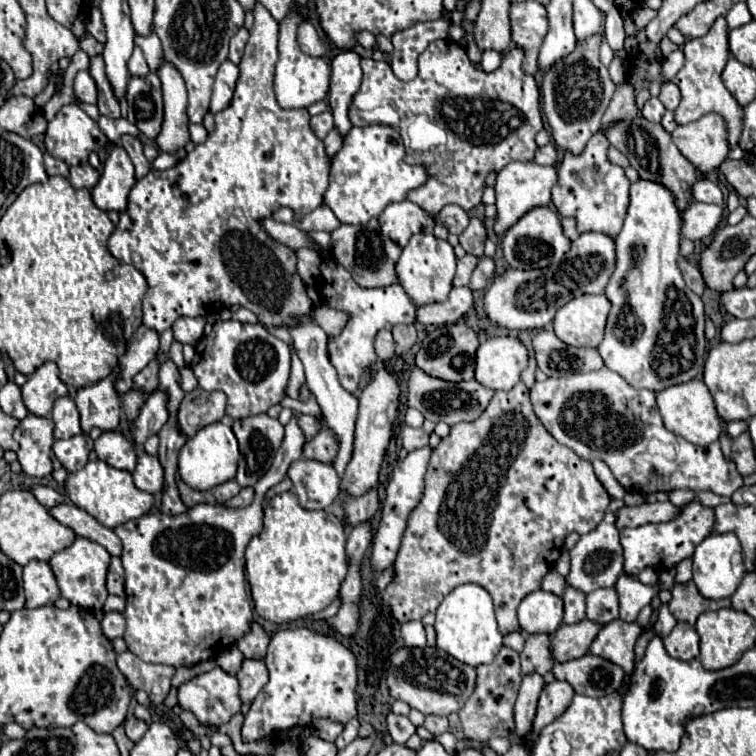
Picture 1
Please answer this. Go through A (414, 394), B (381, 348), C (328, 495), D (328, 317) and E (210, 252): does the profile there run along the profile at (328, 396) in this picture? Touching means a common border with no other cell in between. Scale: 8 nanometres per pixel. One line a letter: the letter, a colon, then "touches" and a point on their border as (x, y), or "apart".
A: apart
B: apart
C: touches (335, 471)
D: touches (322, 328)
E: touches (301, 323)

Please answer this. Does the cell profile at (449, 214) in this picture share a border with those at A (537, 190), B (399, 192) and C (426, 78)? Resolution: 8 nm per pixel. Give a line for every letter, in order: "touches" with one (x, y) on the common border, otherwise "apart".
A: apart
B: apart
C: touches (452, 203)

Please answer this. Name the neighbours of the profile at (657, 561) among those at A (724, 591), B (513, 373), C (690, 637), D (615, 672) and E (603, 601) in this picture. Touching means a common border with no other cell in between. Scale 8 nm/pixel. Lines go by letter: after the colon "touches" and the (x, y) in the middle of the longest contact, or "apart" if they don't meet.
A: touches (700, 542)
B: apart
C: apart
D: apart
E: apart

